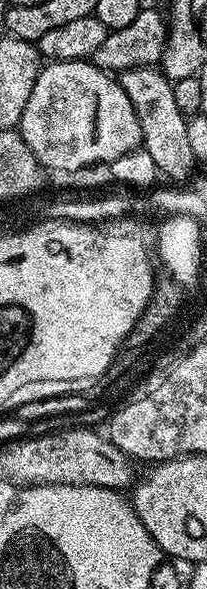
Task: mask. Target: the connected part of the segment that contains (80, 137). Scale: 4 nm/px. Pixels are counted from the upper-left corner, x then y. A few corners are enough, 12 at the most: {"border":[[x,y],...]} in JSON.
{"border":[[88,59],[42,66],[19,134],[53,171],[142,146],[131,97]]}

